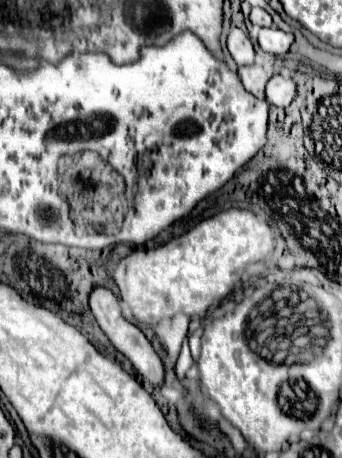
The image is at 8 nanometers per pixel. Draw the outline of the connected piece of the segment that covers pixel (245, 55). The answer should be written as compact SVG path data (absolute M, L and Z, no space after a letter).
M234 28L228 34L228 50L238 66L250 66L254 62L254 48L250 38L240 30Z

